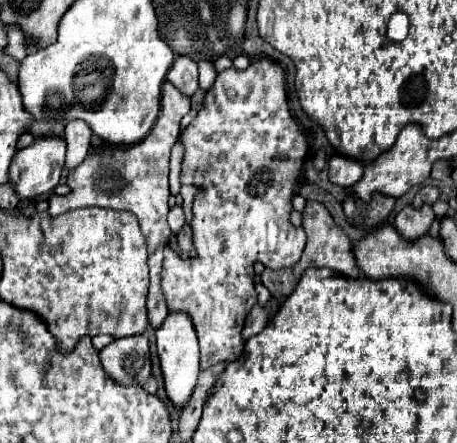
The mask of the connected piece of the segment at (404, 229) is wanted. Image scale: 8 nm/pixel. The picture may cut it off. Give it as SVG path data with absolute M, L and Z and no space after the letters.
M412 205L404 207L394 221L394 227L398 229L398 233L406 239L406 241L416 241L422 237L422 233L428 231L430 223L434 221L434 211L432 207L422 207L422 209L414 209Z

